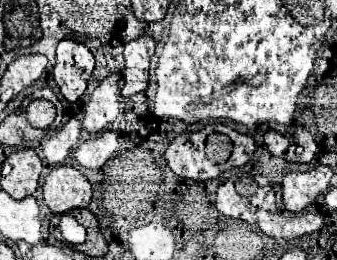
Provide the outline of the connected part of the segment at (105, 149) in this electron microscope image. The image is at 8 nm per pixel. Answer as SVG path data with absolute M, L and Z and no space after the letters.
M116 131L100 133L96 139L90 139L90 141L84 141L82 145L78 145L74 151L74 159L80 167L98 169L110 159L110 155L118 153L118 147L124 145L126 139L128 139L128 133L124 133L124 135L120 135Z

